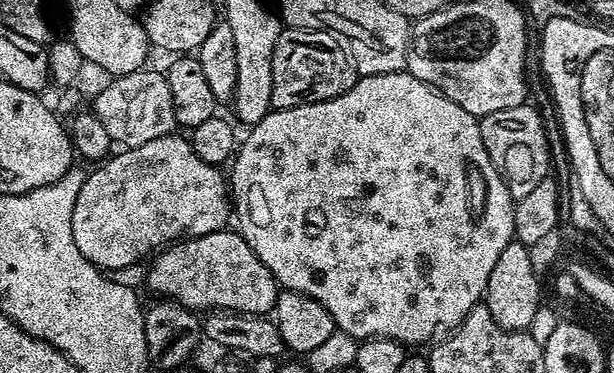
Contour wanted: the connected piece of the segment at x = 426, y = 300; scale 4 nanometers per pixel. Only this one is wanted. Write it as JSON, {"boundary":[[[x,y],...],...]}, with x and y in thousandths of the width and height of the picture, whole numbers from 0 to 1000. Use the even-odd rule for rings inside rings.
{"boundary":[[[658,185],[642,190],[640,196],[627,196],[625,201],[594,201],[580,209],[575,231],[567,244],[557,244],[549,260],[531,265],[529,271],[516,271],[515,276],[498,276],[489,287],[472,287],[471,292],[458,292],[450,298],[441,292],[436,306],[415,338],[402,351],[404,362],[394,365],[393,381],[388,386],[386,402],[379,416],[379,434],[375,440],[376,469],[373,458],[373,520],[379,536],[379,576],[389,601],[386,617],[396,633],[396,643],[406,657],[406,668],[412,668],[412,678],[419,678],[419,689],[432,710],[432,721],[438,721],[448,743],[450,759],[464,780],[482,780],[492,791],[510,796],[516,807],[523,807],[523,818],[529,818],[529,828],[536,828],[536,850],[542,850],[547,879],[554,890],[572,898],[580,914],[593,909],[638,909],[648,920],[661,925],[669,936],[682,936],[687,920],[702,925],[717,903],[726,901],[741,885],[751,861],[757,861],[757,850],[772,823],[782,820],[783,804],[792,794],[793,767],[796,764],[796,732],[803,732],[803,710],[809,710],[809,689],[816,689],[816,668],[822,668],[822,657],[829,657],[839,641],[839,547],[840,536],[834,534],[826,491],[809,464],[809,453],[803,442],[803,432],[796,432],[796,410],[790,410],[790,389],[783,378],[783,346],[780,343],[780,319],[767,308],[757,292],[751,292],[751,282],[744,282],[738,271],[731,271],[731,260],[718,252],[710,233],[702,233],[692,217],[686,217],[679,206],[673,206],[668,190]],[[767,432],[769,442],[780,448],[780,464],[787,475],[787,491],[793,499],[793,515],[787,523],[787,568],[782,571],[780,587],[767,579],[767,555],[761,547],[761,475],[757,458],[761,434]]]}

